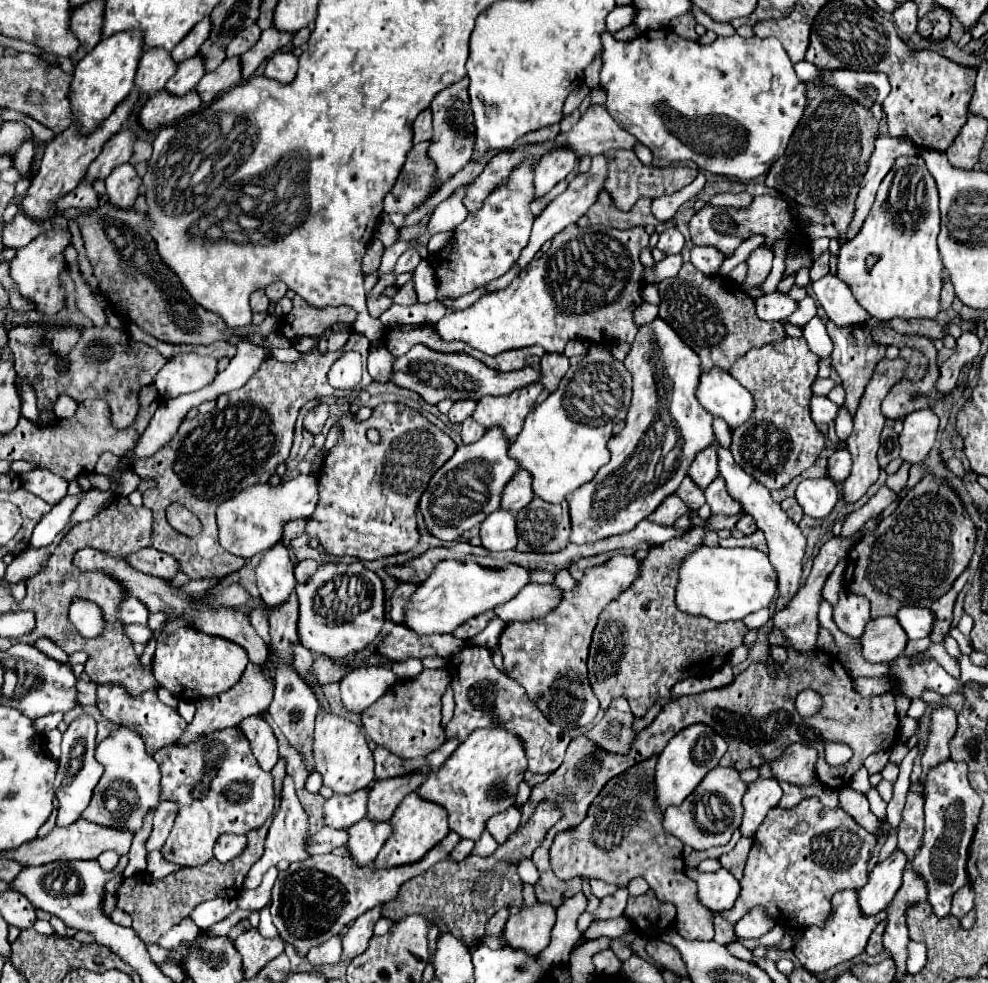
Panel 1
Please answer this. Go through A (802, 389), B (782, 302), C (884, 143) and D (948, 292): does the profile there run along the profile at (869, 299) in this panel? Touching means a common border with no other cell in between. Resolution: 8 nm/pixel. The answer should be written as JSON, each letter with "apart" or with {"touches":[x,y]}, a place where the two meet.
{"A":"apart","B":"apart","C":{"touches":[876,193]},"D":{"touches":[940,294]}}

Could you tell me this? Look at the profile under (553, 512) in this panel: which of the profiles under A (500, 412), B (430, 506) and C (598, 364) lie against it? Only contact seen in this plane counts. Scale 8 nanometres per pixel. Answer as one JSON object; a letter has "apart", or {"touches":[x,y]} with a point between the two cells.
{"A":"apart","B":"apart","C":{"touches":[548,501]}}

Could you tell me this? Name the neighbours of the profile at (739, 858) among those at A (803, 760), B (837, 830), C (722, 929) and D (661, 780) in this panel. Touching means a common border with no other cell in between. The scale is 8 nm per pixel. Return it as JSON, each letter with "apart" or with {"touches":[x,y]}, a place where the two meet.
{"A":"apart","B":{"touches":[747,858]},"C":"apart","D":"apart"}

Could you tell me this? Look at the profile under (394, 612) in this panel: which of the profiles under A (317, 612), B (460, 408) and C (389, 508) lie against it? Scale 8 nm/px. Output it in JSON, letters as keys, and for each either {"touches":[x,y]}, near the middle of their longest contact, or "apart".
{"A":{"touches":[385,605]},"B":"apart","C":"apart"}

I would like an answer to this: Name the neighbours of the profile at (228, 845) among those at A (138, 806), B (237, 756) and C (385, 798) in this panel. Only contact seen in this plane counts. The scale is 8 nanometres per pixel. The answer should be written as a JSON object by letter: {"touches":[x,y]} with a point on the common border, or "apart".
{"A":"apart","B":{"touches":[220,836]},"C":"apart"}

